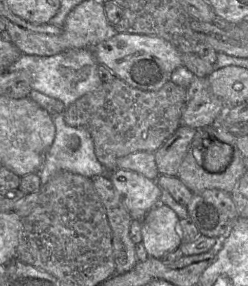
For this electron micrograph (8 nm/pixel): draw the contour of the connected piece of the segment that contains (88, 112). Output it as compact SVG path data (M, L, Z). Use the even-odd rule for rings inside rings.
M114 78L73 102L65 121L69 126L85 127L90 132L98 161L106 171L114 171L121 157L137 151L154 153L176 132L181 126L186 98L187 88L170 80L158 90L146 91Z

